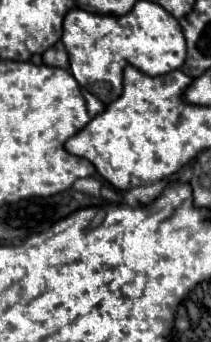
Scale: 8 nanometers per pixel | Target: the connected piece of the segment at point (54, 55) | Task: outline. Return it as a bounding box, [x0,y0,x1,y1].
[44,42,68,68]

